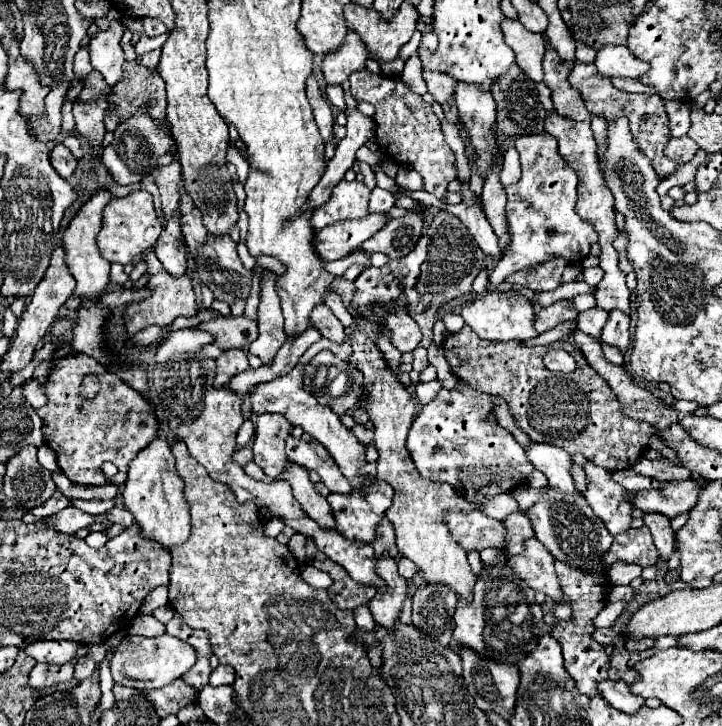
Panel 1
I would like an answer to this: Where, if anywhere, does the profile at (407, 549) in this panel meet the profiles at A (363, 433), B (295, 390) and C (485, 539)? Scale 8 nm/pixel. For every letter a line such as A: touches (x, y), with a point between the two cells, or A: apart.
A: touches (373, 429)
B: touches (350, 350)
C: touches (450, 531)

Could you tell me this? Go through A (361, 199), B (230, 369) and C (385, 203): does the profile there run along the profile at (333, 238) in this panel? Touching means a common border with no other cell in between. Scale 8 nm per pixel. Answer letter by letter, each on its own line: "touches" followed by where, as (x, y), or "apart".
A: touches (341, 220)
B: apart
C: touches (378, 212)

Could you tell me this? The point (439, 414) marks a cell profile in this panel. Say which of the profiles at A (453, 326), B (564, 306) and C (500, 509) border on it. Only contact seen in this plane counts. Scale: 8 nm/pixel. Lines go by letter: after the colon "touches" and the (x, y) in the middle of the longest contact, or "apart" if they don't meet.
A: apart
B: apart
C: touches (493, 496)

